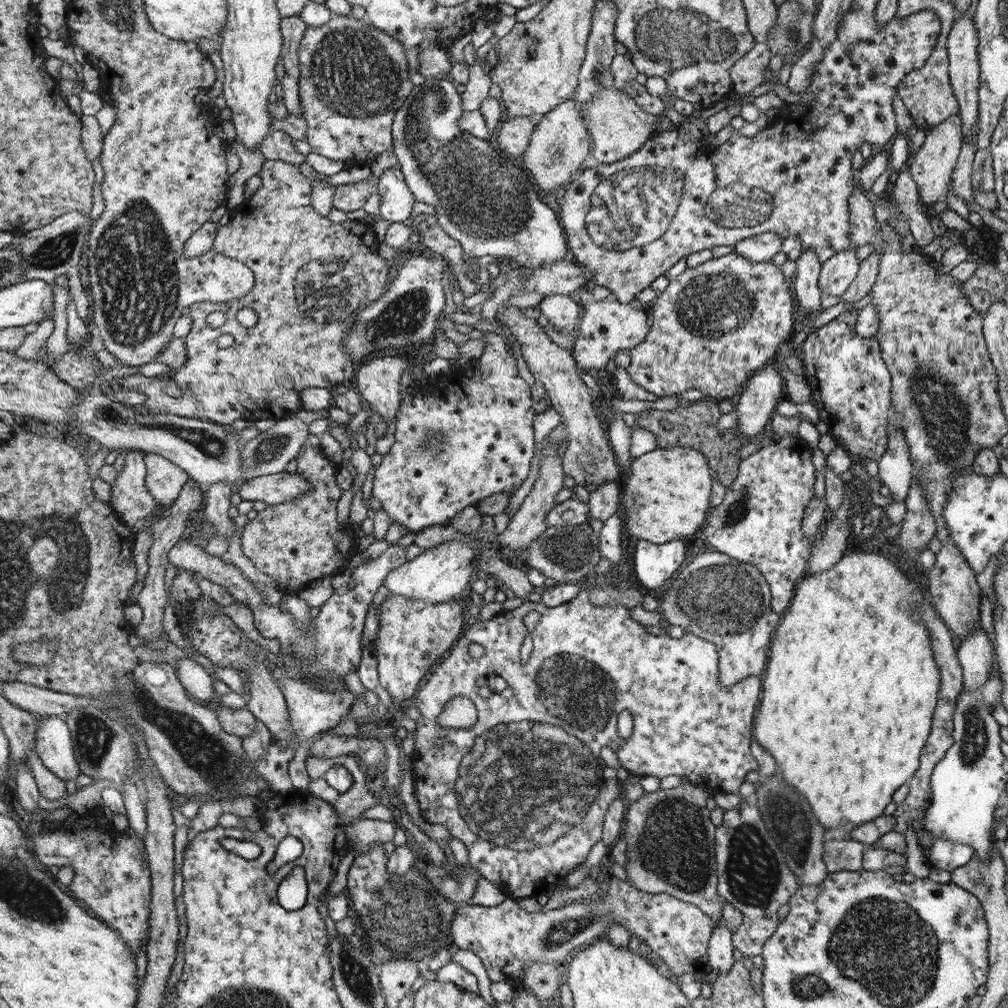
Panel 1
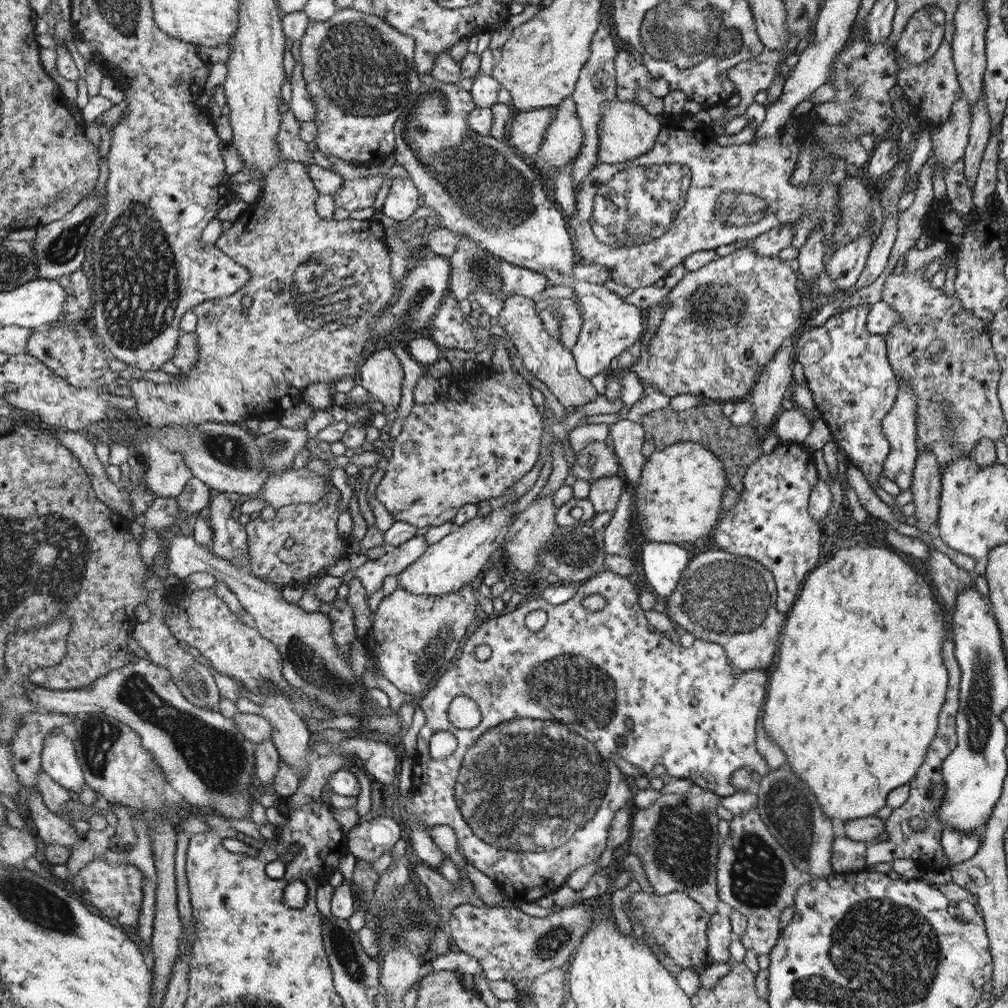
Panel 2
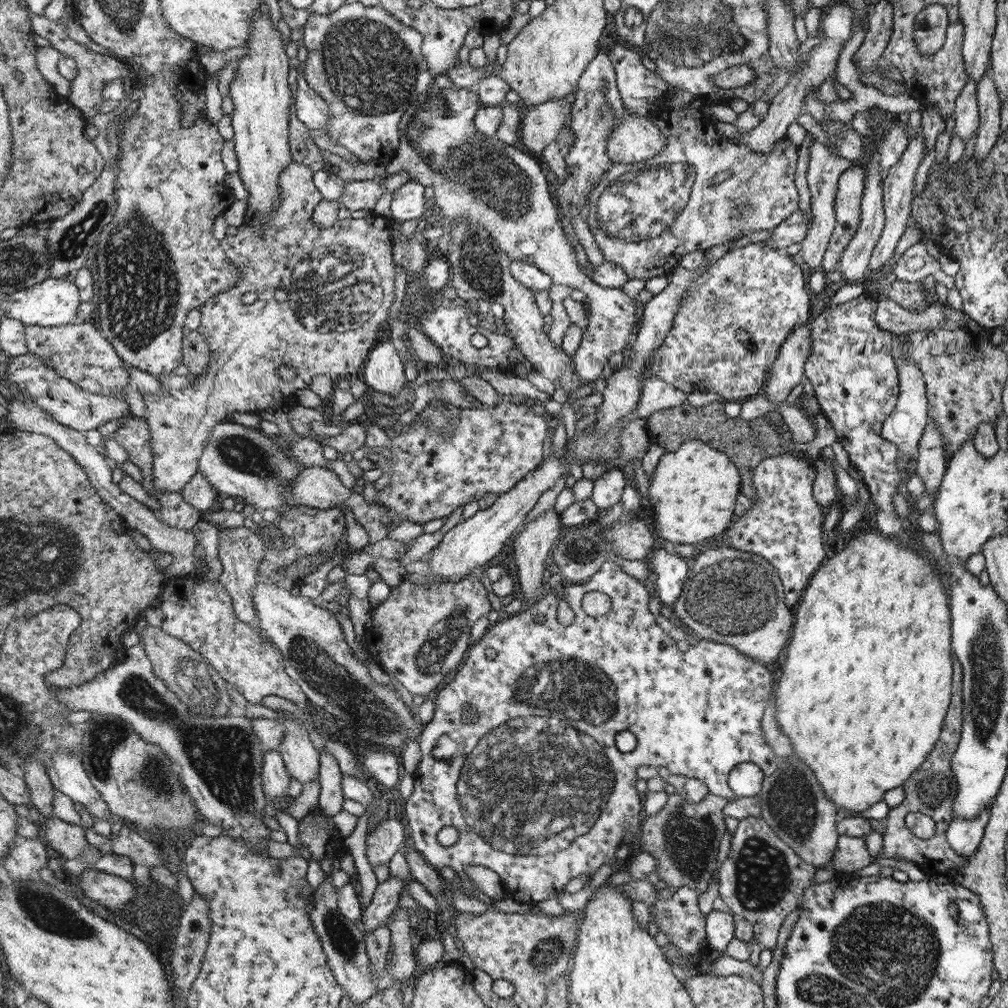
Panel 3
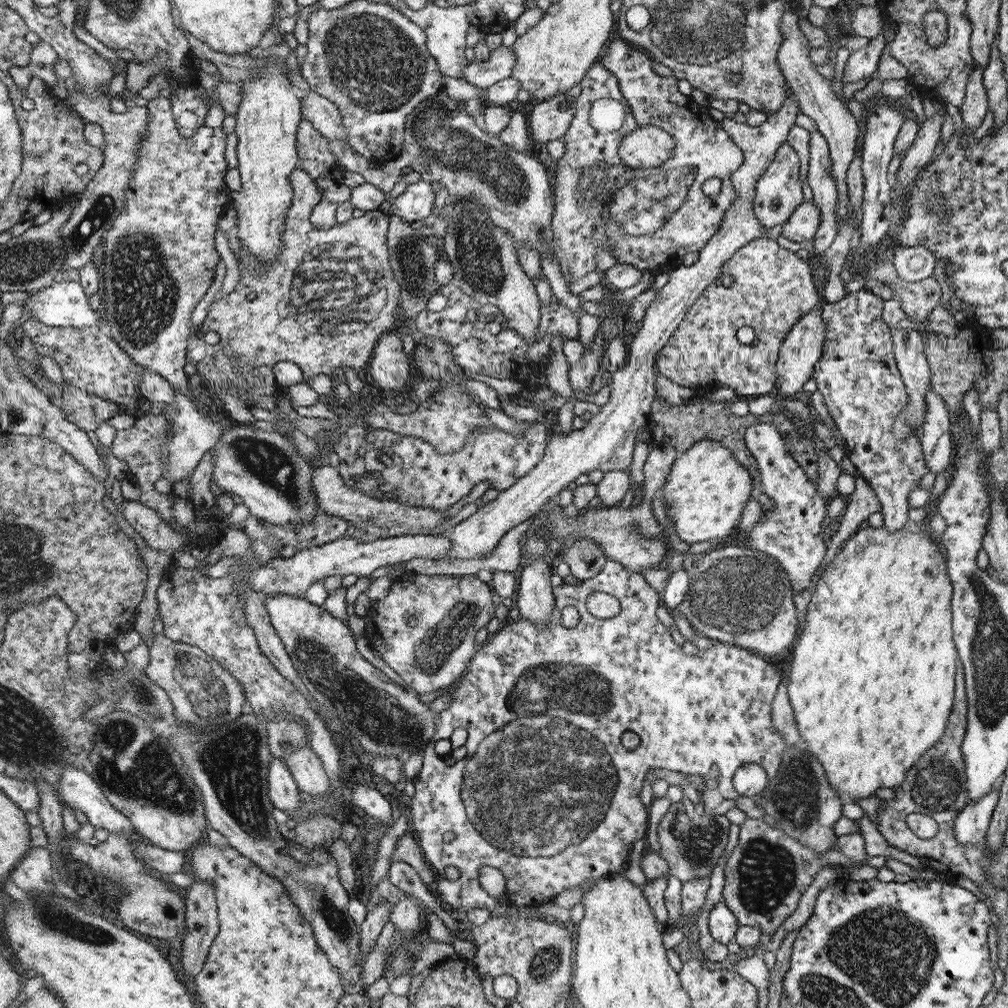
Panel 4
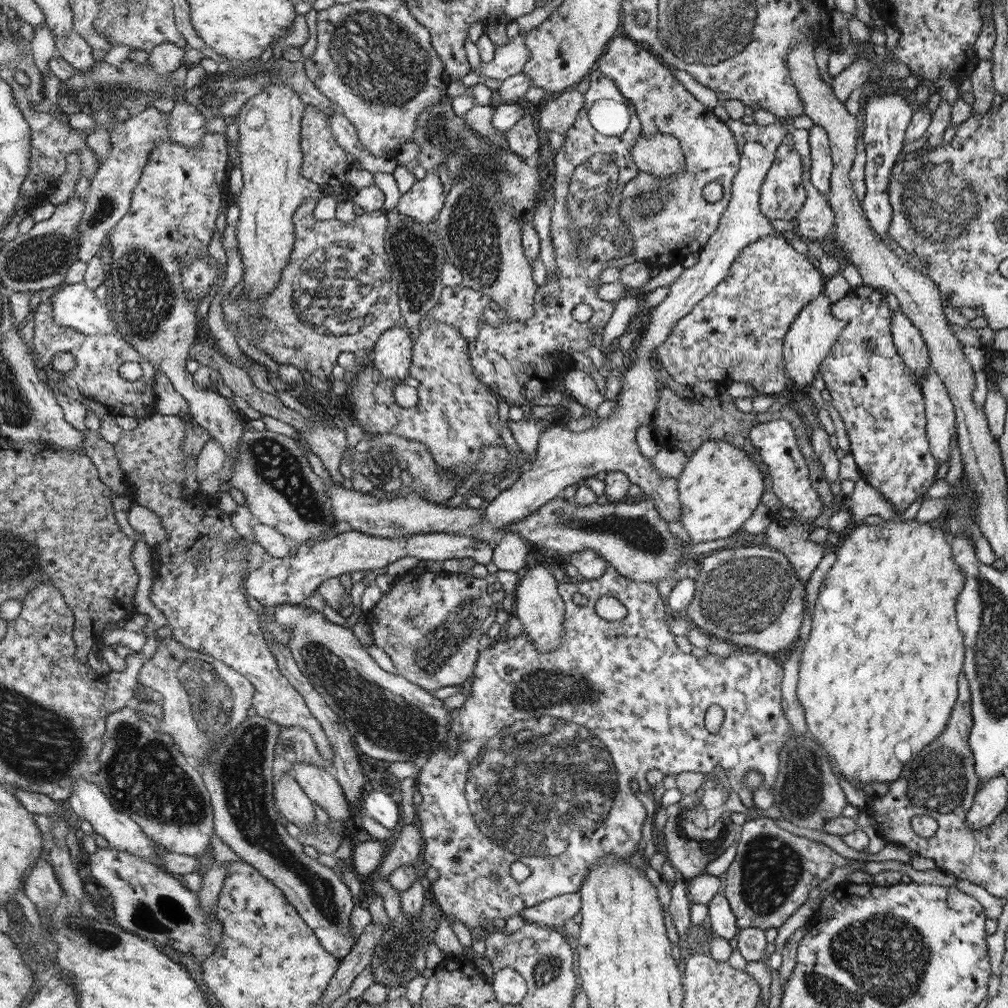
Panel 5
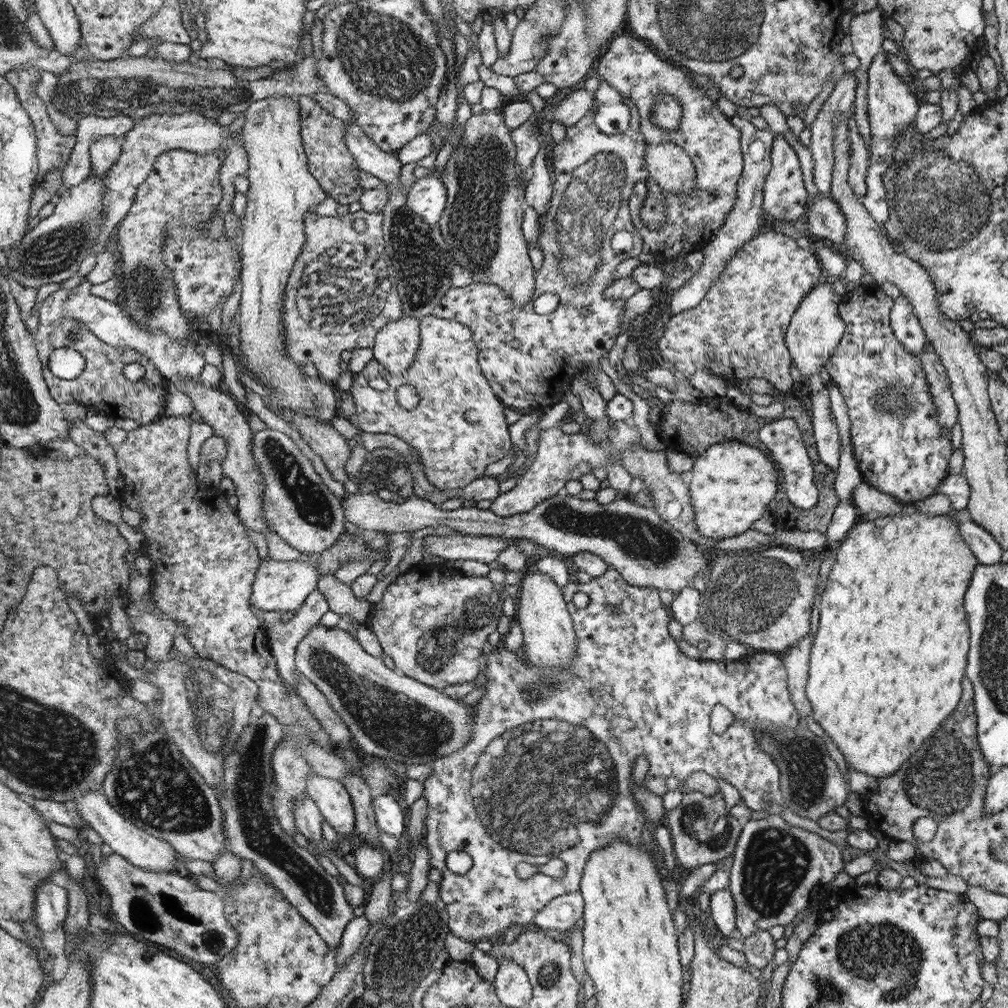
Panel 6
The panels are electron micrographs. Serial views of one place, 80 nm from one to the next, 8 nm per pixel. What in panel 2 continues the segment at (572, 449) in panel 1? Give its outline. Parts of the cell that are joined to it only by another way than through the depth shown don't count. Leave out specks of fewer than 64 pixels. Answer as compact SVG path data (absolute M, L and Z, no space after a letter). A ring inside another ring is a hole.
M508 295L504 299L503 309L499 312L498 317L498 324L511 338L520 359L524 361L524 367L536 379L546 384L546 387L554 394L567 412L570 409L576 411L579 406L591 403L599 396L596 388L577 369L573 352L567 349L559 339L552 338L544 330L542 320L536 314L534 302L531 298L522 295ZM603 432L601 433L600 440L592 440L576 453L574 467L569 468L570 474L590 484L602 477L616 475L621 468L611 443L607 441Z

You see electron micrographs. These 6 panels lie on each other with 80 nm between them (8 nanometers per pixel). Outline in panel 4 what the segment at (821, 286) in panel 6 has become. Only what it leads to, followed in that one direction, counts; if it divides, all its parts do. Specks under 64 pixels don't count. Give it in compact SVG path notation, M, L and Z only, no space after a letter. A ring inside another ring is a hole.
M817 306L813 311L807 312L785 336L781 346L781 359L777 361L776 390L778 395L788 398L801 392L803 385L813 376L814 366L818 364L823 353L827 326L822 318L823 307Z

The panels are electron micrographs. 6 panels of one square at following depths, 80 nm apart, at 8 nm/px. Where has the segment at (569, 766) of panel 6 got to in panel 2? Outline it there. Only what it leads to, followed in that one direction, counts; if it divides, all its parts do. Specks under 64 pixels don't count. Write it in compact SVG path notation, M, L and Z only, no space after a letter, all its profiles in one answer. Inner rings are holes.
M602 567L586 583L576 586L574 596L562 604L553 605L546 599L538 597L522 602L514 609L506 610L502 614L490 616L477 627L466 641L466 647L460 649L461 654L455 656L454 664L450 664L450 668L442 673L441 678L435 680L432 688L421 694L417 706L424 710L426 723L418 733L416 754L413 757L412 789L408 798L405 799L407 816L414 816L423 824L410 826L408 831L412 850L418 855L421 862L437 869L444 858L448 856L432 842L430 831L426 831L425 828L440 825L451 826L457 836L461 858L465 858L466 862L473 864L481 873L492 879L496 887L512 902L516 904L532 903L543 896L553 894L567 882L568 877L574 871L578 871L578 869L586 867L586 864L601 858L602 852L606 848L606 840L608 840L608 828L610 828L610 822L612 822L616 810L624 808L632 818L634 806L632 806L632 800L628 798L628 796L632 796L632 792L630 792L630 786L626 784L626 777L612 762L612 758L610 758L612 754L618 754L622 760L641 768L648 776L653 775L654 766L662 764L668 770L667 779L688 778L694 782L695 786L723 797L732 796L738 791L729 779L736 770L746 767L760 775L766 775L771 770L767 760L759 753L759 748L756 746L756 722L758 722L758 716L760 716L760 710L762 710L762 704L766 698L766 682L768 682L768 676L764 674L764 670L752 669L735 673L733 666L729 663L727 652L720 644L701 640L697 636L693 645L685 649L681 644L676 646L668 636L660 634L658 630L650 630L644 609L639 603L639 591L638 587L636 588L628 578ZM592 593L601 594L607 600L606 606L602 610L590 612L583 607L583 598ZM534 610L545 610L548 616L546 624L538 631L529 630L524 621L524 618ZM484 644L491 648L492 655L487 661L480 661L475 657L475 652L476 648L482 647ZM460 695L471 698L479 706L481 721L473 729L458 728L449 721L447 712L450 703L454 697ZM626 718L632 720L630 728L627 728L624 723ZM442 730L455 734L458 747L450 756L435 760L430 757L429 742L436 732L442 732ZM620 737L626 738L626 745L618 745ZM600 754L610 762L610 772L606 768L608 766L606 760ZM608 774L610 774L610 786L608 786Z

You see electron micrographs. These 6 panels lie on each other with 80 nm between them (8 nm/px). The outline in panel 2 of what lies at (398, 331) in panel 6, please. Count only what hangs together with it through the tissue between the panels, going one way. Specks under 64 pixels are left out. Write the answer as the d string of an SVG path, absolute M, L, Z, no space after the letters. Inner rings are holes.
M378 349L366 357L357 382L393 415L400 405L404 372L392 349Z

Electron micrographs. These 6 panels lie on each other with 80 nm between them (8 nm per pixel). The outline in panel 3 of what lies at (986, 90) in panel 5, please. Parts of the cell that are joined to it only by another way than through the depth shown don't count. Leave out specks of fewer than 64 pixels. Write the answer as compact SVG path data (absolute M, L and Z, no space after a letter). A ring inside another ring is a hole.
M968 80L956 99L954 115L956 116L956 129L948 131L953 138L954 132L967 143L968 139L977 132L980 122L978 108L977 86L974 81Z

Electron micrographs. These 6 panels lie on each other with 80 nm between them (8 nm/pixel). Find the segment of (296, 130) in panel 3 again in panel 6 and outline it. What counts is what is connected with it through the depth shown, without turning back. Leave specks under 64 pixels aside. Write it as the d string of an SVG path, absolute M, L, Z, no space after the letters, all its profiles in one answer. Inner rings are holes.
M300 96L297 103L301 108L301 133L310 172L322 184L329 198L337 200L341 205L358 201L364 190L358 181L361 170L346 142L347 126L340 118L326 112L312 97Z

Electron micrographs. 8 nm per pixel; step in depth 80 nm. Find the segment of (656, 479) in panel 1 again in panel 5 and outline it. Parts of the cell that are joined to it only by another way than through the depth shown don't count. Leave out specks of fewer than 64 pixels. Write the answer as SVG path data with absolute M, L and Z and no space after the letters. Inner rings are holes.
M708 441L689 456L678 476L680 523L690 544L732 537L754 514L764 496L764 474L742 449L726 441Z

